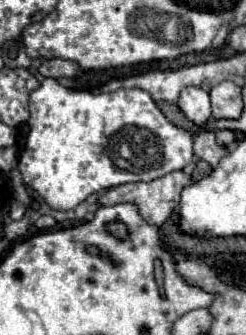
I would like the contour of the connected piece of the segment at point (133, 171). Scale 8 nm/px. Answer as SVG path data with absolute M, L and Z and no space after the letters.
M43 79L41 87L29 95L29 135L19 159L23 183L37 191L55 211L75 209L91 193L135 181L153 181L171 171L185 169L193 161L193 137L189 131L175 127L165 119L149 93L143 89L117 89L111 93L89 93L69 89L57 79Z

